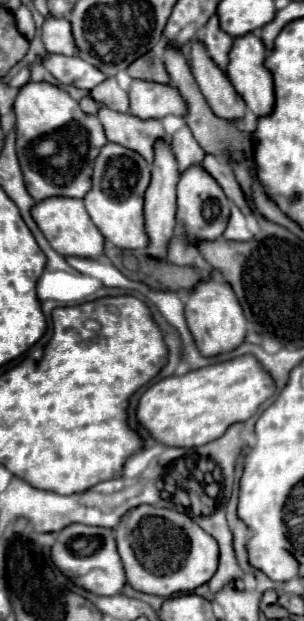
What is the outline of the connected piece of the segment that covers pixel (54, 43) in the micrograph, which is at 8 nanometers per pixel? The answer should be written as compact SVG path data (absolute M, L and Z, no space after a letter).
M48 16L42 26L42 40L50 54L76 56L76 44L72 40L72 26L68 20Z

